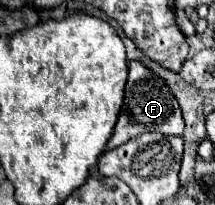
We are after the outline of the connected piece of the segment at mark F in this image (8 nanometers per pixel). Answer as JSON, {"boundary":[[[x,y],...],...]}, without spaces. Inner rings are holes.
{"boundary":[[[130,61],[130,75],[126,83],[126,93],[124,93],[124,105],[120,109],[114,133],[108,141],[108,149],[116,149],[130,141],[132,137],[146,133],[146,131],[160,131],[164,135],[182,135],[184,131],[184,119],[180,105],[168,85],[160,81],[142,61]]]}

